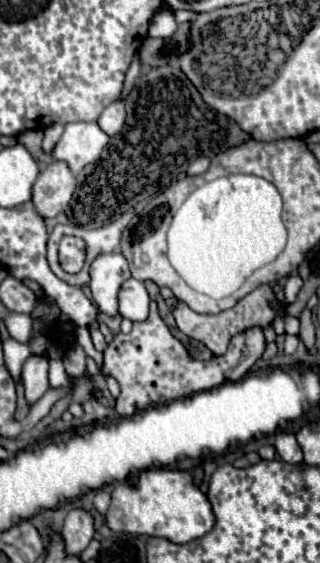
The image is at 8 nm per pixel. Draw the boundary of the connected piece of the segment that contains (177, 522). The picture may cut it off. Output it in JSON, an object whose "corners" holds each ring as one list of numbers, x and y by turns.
{"corners":[[154,468,144,470,136,478,116,482,112,492,112,504,106,512,106,524,114,532,142,534,142,536,162,536,176,544,202,538,214,526,212,506,194,484,188,472]]}

